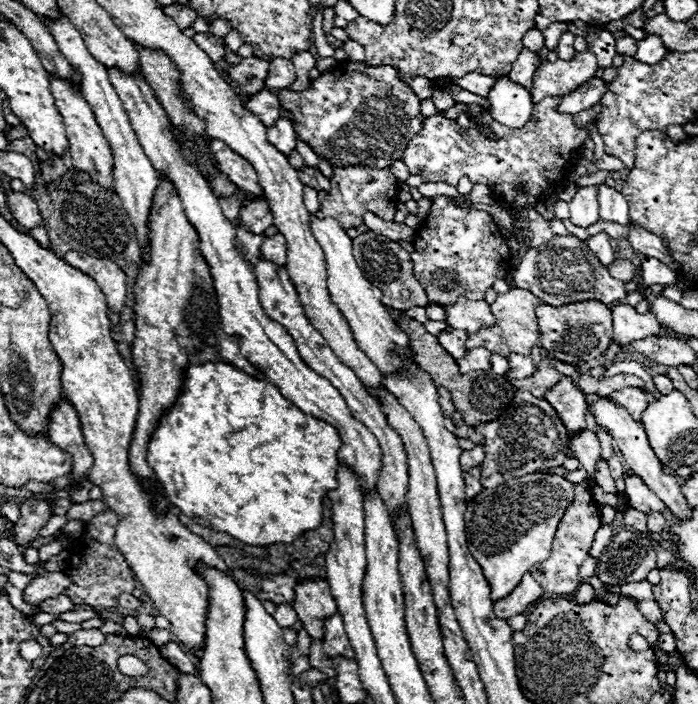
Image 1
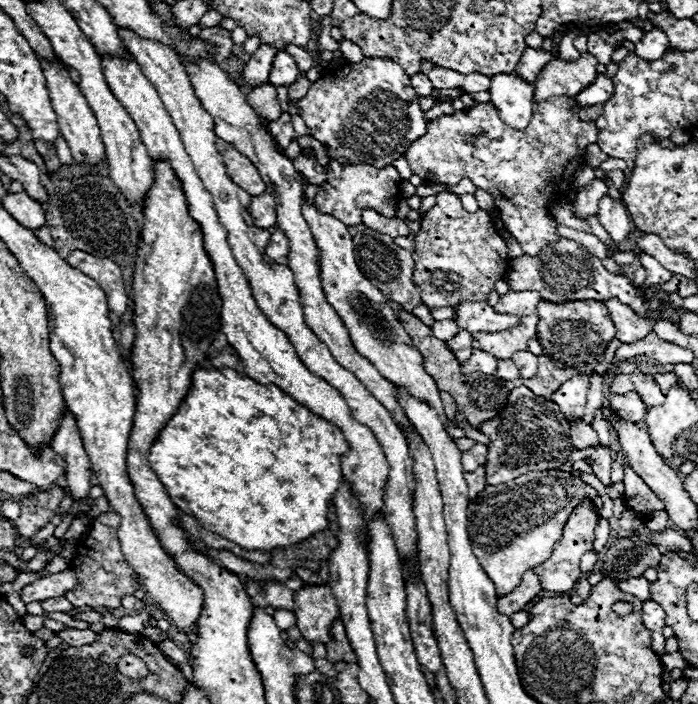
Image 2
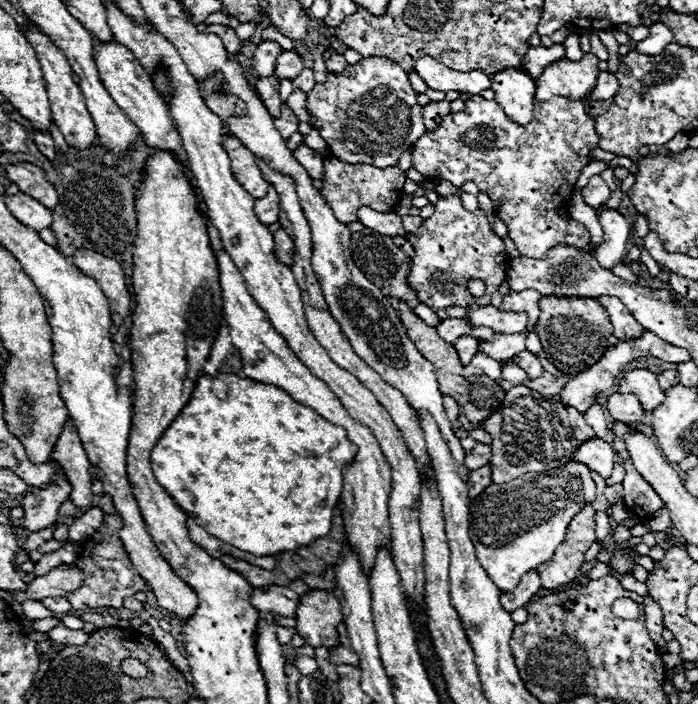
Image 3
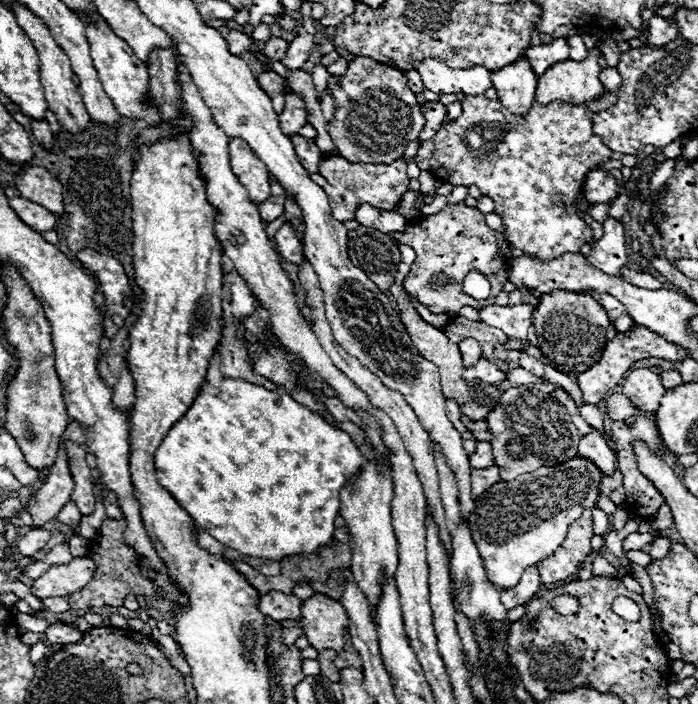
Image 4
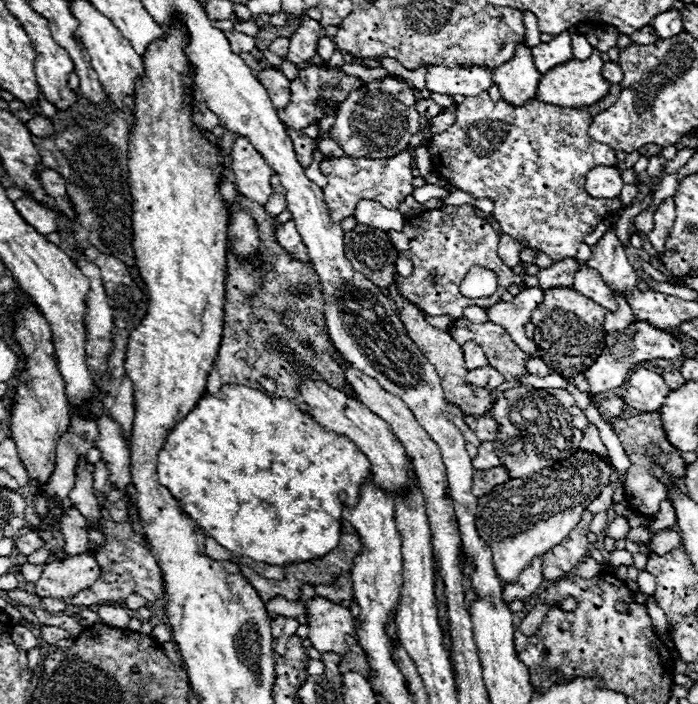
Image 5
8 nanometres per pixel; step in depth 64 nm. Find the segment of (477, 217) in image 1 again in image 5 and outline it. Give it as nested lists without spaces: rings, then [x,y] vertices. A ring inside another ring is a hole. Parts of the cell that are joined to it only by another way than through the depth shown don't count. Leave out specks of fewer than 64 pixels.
[[[470,204],[464,206],[444,206],[442,210],[428,210],[422,216],[406,218],[400,232],[388,232],[394,248],[398,252],[410,252],[412,276],[398,276],[394,284],[398,286],[400,296],[410,304],[418,306],[428,316],[452,316],[454,320],[464,316],[468,306],[492,306],[500,302],[500,294],[512,284],[520,284],[526,278],[516,276],[498,256],[498,232],[482,218],[474,214]],[[472,266],[490,268],[498,274],[498,292],[490,298],[466,298],[460,294],[458,286],[462,284],[466,272]]]

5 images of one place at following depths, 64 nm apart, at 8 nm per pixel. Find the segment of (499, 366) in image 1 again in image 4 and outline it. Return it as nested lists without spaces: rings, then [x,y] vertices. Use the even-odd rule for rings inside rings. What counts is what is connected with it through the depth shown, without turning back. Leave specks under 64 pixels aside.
[[[518,368],[518,370],[508,372],[508,374],[506,374],[506,380],[510,380],[512,384],[524,384],[524,386],[530,386],[530,384],[544,384],[544,378],[532,376],[532,374],[526,372],[524,368]]]

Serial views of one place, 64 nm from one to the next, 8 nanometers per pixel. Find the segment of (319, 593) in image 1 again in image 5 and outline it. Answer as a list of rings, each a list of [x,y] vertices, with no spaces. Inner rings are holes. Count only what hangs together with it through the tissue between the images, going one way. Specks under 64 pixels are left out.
[[[316,596],[306,604],[306,614],[310,630],[308,638],[316,650],[336,652],[340,656],[348,654],[344,638],[354,634],[354,620],[348,608]]]

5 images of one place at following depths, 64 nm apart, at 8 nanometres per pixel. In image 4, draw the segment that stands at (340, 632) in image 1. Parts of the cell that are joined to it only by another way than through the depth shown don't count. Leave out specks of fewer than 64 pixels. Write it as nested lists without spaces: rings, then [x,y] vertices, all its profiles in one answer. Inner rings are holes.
[[[348,648],[348,650],[344,650],[344,652],[338,652],[338,656],[336,656],[334,664],[336,664],[336,668],[338,668],[338,670],[348,668],[348,666],[352,666],[352,668],[358,668],[358,670],[360,670],[360,668],[362,668],[362,658],[360,658],[360,654],[358,654],[356,650]]]

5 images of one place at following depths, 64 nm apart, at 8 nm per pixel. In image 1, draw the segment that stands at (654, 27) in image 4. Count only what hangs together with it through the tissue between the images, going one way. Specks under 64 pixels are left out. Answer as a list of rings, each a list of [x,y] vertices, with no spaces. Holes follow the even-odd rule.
[[[646,36],[644,40],[636,40],[636,46],[638,46],[638,50],[636,50],[634,58],[640,62],[646,62],[650,66],[658,64],[664,58],[664,54],[668,52],[664,48],[664,42],[660,40],[660,36]]]

